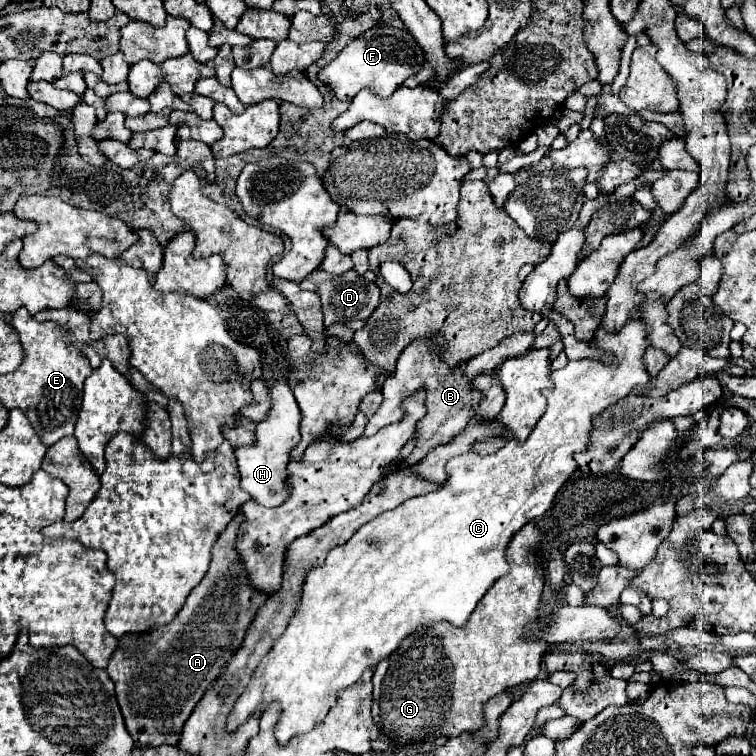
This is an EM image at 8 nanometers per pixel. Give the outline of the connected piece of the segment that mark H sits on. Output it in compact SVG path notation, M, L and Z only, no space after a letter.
M280 380L269 387L271 407L263 421L255 425L255 443L247 447L237 447L235 457L241 473L241 487L261 505L275 507L287 499L285 491L285 477L287 477L287 463L289 451L299 443L299 421L301 413L297 413L297 403L286 380Z

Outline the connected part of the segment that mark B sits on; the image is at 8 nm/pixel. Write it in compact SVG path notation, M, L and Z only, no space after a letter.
M417 339L399 355L393 377L385 379L385 383L381 387L385 401L381 403L377 413L373 417L369 417L365 431L363 431L363 437L371 437L371 433L377 433L381 427L385 427L389 423L397 423L399 419L403 419L403 415L405 415L401 409L403 401L411 395L417 395L421 389L427 391L427 399L425 399L427 415L417 423L415 449L403 461L403 467L415 465L433 447L437 447L439 443L447 443L451 437L455 437L459 431L463 431L467 427L471 415L473 415L473 405L481 399L481 395L473 391L471 383L467 383L463 379L463 367L451 369L447 363L443 363L439 359L437 353L433 353L433 343L429 343L429 339Z

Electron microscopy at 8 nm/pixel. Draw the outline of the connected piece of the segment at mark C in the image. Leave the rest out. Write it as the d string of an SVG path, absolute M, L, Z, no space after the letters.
M629 319L619 333L599 329L595 333L595 343L599 349L615 353L617 365L611 367L601 361L581 359L569 361L563 369L553 371L553 387L541 391L547 399L547 411L533 427L527 441L507 441L497 451L469 451L453 457L445 465L449 479L443 487L413 497L399 507L381 513L371 523L365 523L345 545L331 549L321 567L307 573L299 607L285 633L263 657L245 691L235 701L231 715L227 717L227 733L243 725L255 711L265 711L271 703L279 703L281 717L275 725L275 739L279 745L285 745L297 733L307 733L321 723L337 703L339 691L359 683L363 671L373 669L379 661L389 657L403 639L417 633L417 627L431 627L441 621L449 621L455 627L465 625L485 591L495 579L509 571L505 547L511 537L551 507L557 491L577 469L573 453L587 447L593 415L629 395L633 387L649 381L649 373L643 365L643 353L649 347L649 341L645 339L645 325L639 319Z

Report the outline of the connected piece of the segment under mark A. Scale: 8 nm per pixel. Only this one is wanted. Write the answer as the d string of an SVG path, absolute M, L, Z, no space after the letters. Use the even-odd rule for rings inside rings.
M235 515L215 541L211 549L211 565L201 583L189 593L177 617L169 625L153 629L139 655L127 657L117 649L105 669L115 683L117 703L127 731L139 749L159 747L163 743L175 745L179 741L183 723L201 701L203 693L211 687L211 681L221 673L221 665L225 665L241 647L247 627L259 607L267 601L263 593L249 585L247 573L235 553L237 527L241 519L241 515ZM163 727L169 729L169 733L163 733Z

